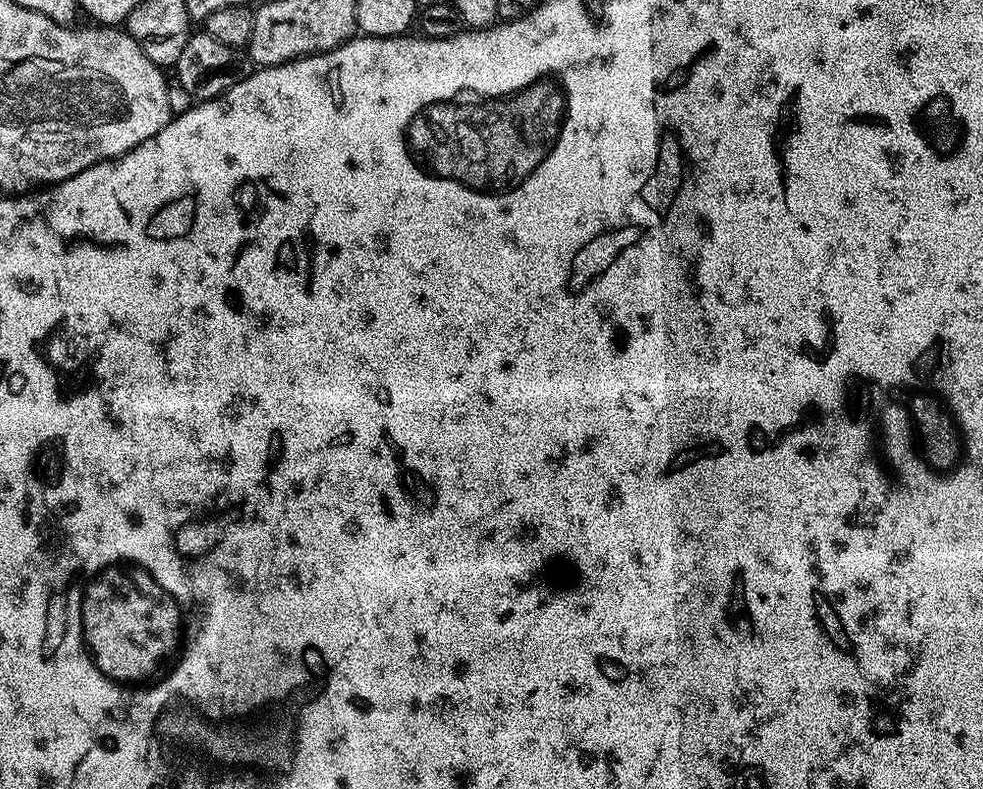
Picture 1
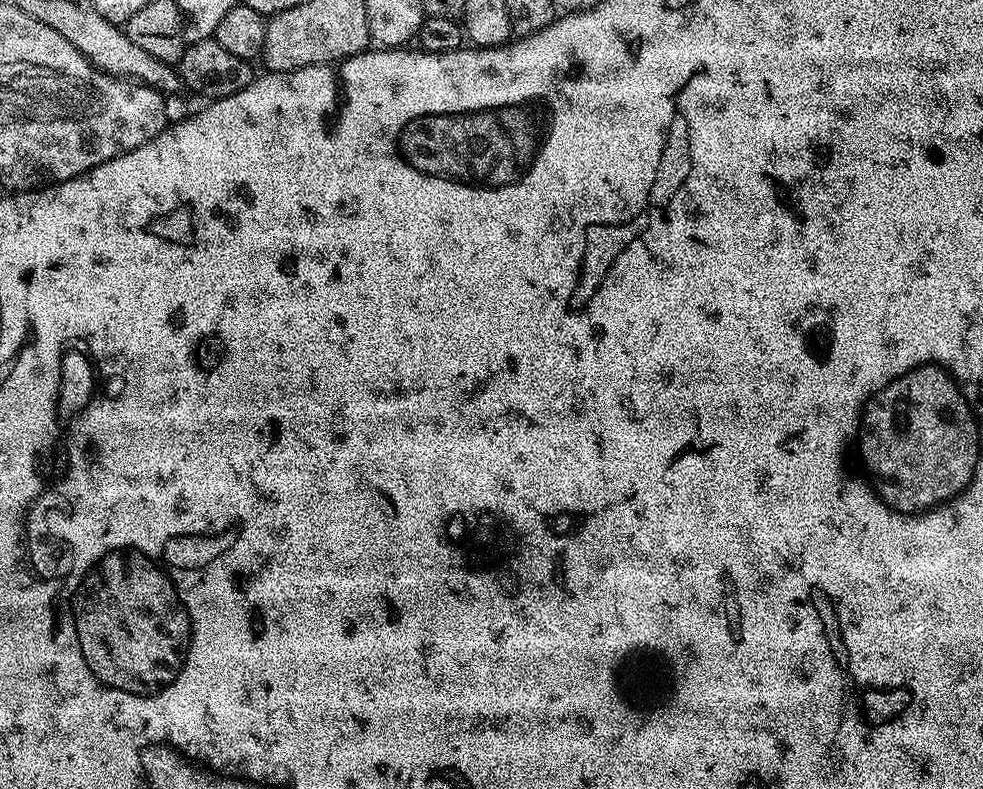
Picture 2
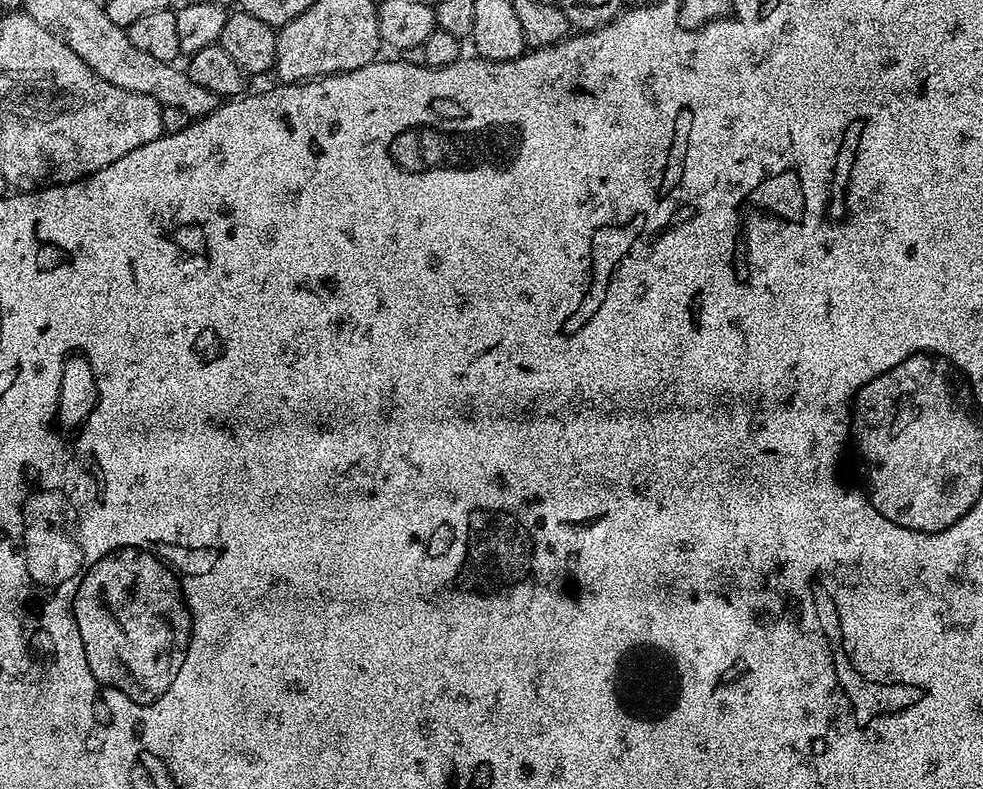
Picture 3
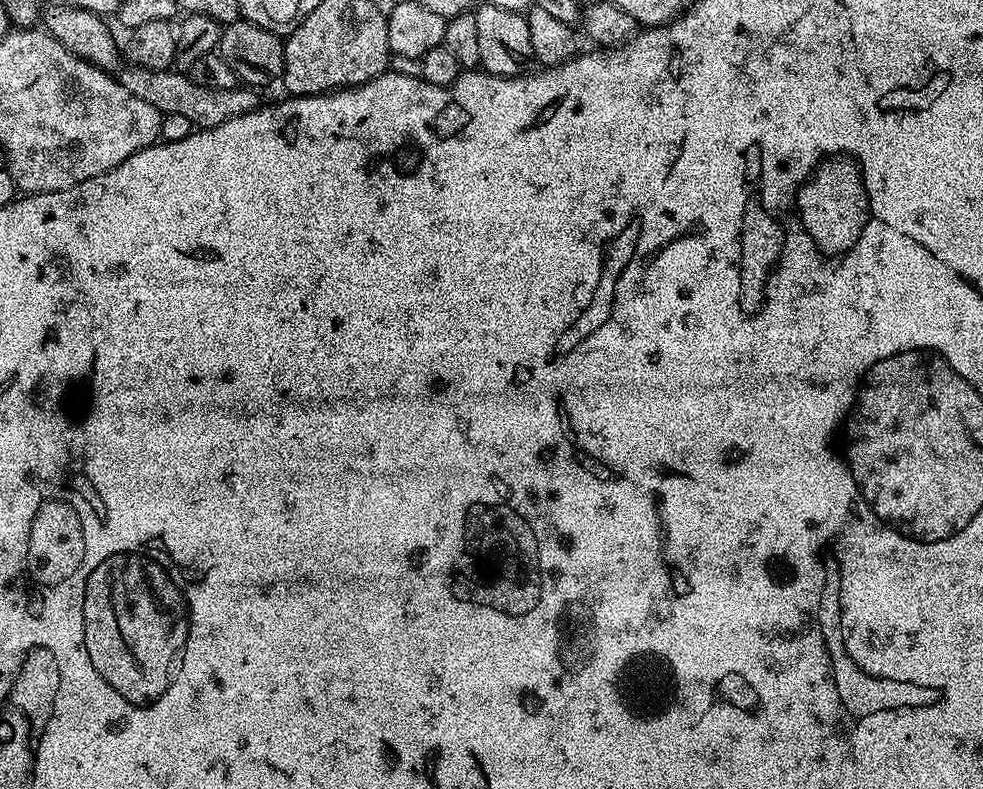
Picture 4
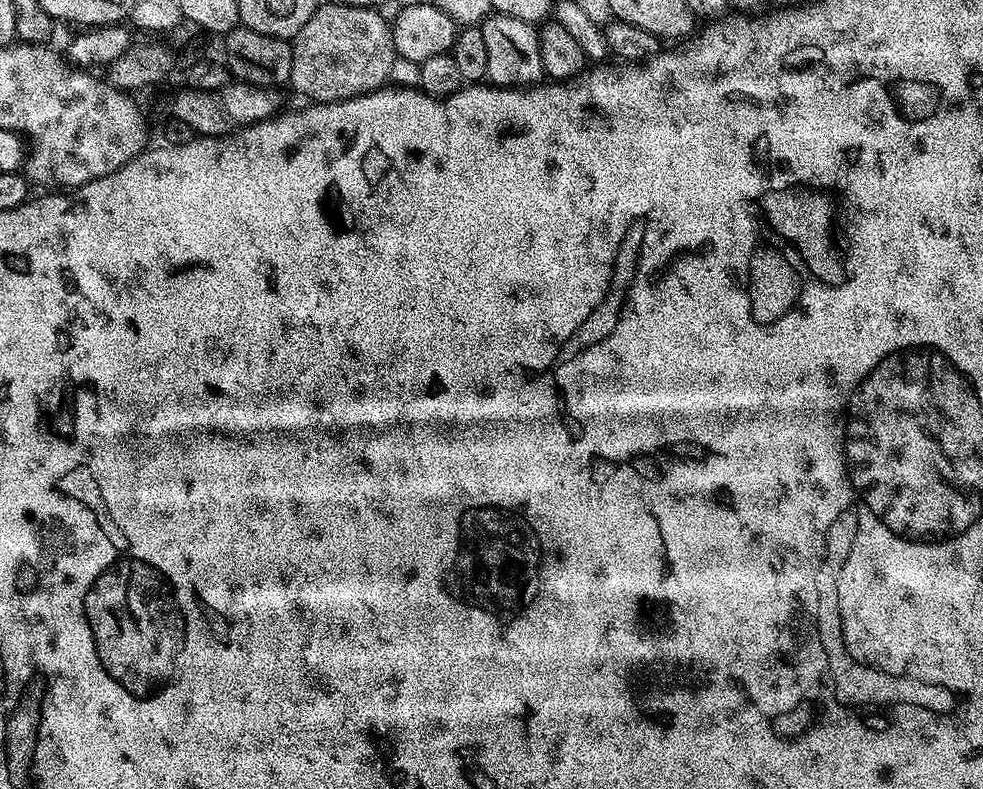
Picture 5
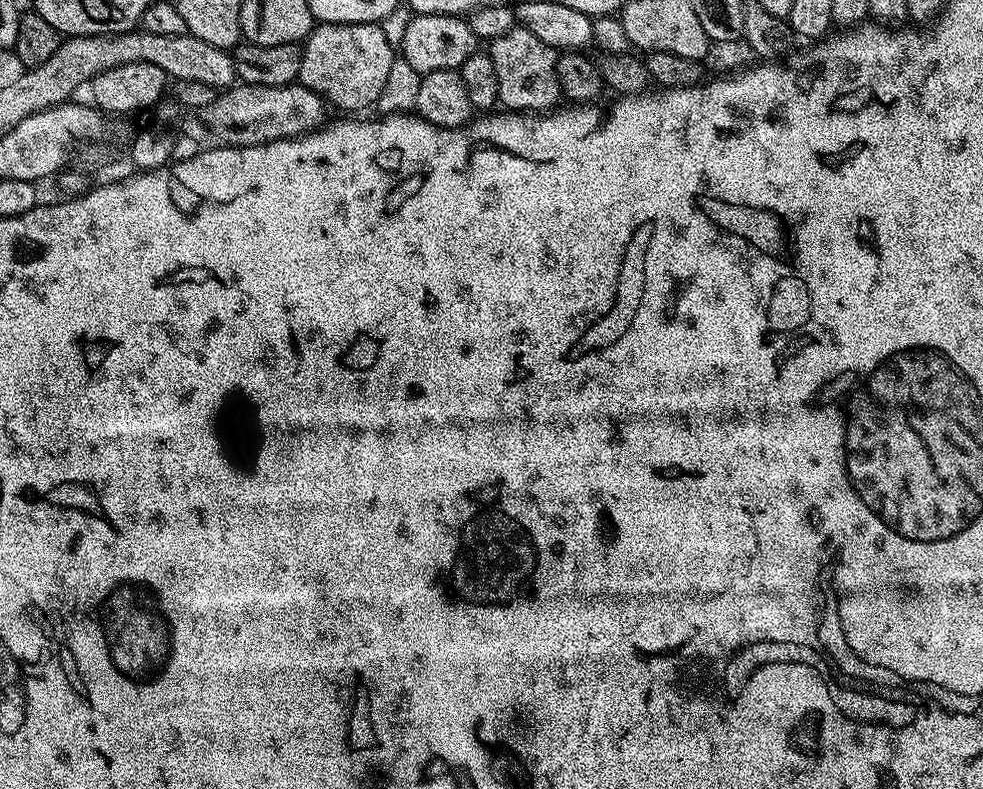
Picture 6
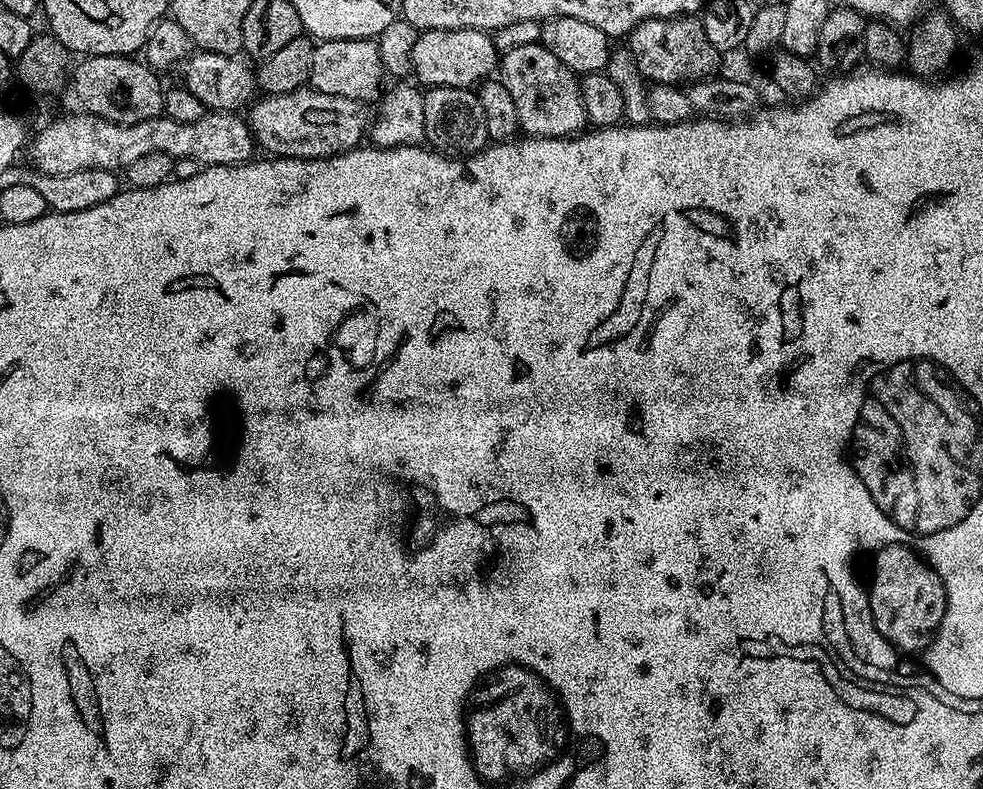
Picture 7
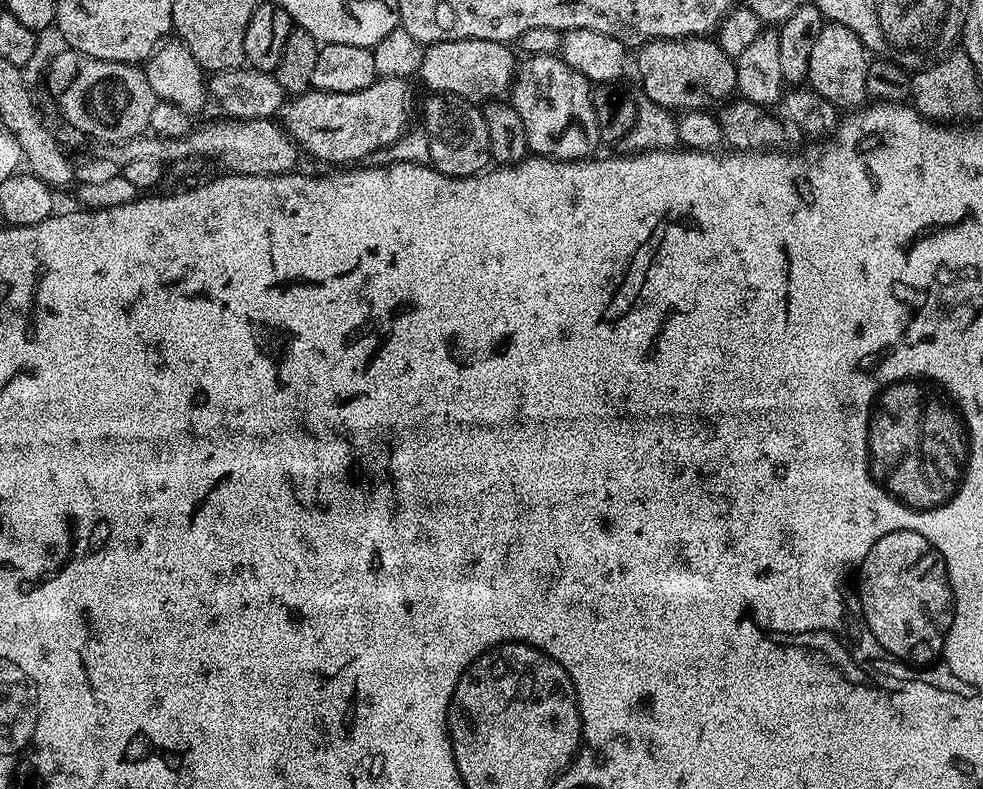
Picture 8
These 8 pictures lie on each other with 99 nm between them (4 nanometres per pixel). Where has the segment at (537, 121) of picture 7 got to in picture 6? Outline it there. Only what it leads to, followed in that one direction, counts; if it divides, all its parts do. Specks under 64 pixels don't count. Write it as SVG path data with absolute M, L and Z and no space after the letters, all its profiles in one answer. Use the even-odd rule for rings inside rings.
M517 26L490 41L486 51L494 62L494 71L498 74L500 104L505 109L543 114L553 111L561 103L562 93L556 65L558 52L557 49L546 46L542 38L534 38L530 30Z

